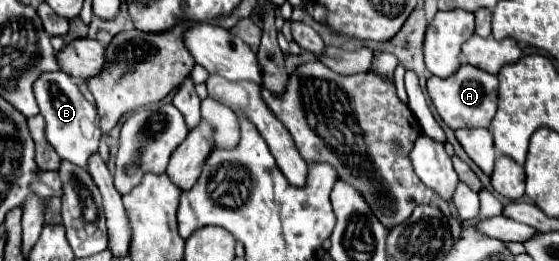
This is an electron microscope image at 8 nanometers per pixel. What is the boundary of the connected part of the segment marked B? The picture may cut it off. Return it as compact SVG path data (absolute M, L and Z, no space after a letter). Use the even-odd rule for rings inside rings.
M62 71L40 73L34 81L34 95L40 107L42 117L46 119L46 139L58 151L62 159L86 167L86 161L92 153L98 151L98 141L102 131L96 123L96 109L82 95L76 79Z

